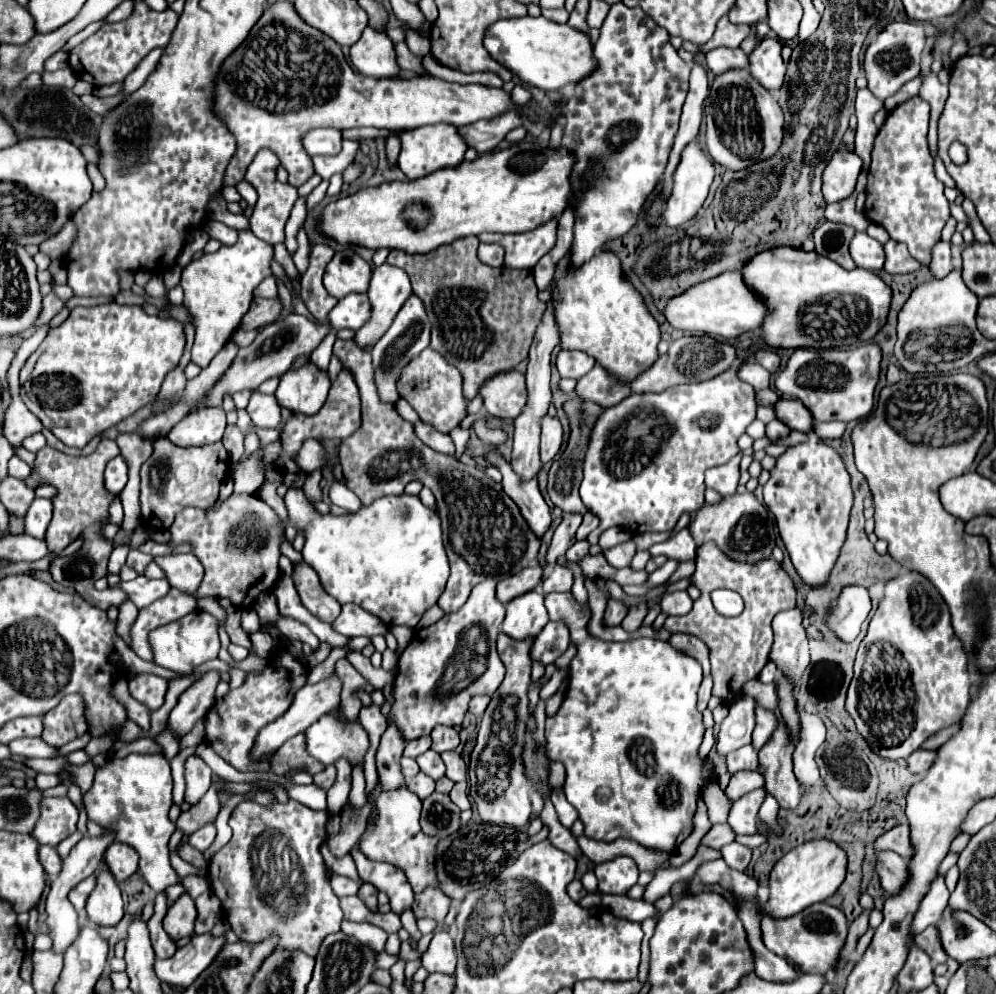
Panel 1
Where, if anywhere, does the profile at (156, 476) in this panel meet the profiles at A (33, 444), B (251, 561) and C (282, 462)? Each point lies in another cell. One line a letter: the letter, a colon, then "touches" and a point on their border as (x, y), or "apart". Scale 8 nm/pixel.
A: apart
B: touches (186, 508)
C: apart

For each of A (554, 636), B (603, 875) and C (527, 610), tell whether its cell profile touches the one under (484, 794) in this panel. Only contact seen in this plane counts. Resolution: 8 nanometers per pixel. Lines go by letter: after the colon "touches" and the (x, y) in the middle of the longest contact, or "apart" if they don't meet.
A: touches (530, 650)
B: apart
C: touches (514, 638)

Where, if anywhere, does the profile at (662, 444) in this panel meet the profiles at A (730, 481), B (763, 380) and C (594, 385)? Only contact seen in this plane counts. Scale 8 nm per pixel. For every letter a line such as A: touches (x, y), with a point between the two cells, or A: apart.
A: touches (716, 466)
B: touches (744, 380)
C: touches (618, 401)

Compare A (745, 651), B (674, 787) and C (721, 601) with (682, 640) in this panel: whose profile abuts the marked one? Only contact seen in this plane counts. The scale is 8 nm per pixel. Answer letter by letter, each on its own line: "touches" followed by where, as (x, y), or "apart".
A: touches (701, 640)
B: touches (688, 654)
C: apart

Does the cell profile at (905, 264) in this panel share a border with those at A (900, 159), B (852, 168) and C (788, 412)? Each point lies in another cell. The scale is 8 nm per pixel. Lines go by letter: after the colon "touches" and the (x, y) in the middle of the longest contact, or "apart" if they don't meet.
A: touches (908, 251)
B: apart
C: apart

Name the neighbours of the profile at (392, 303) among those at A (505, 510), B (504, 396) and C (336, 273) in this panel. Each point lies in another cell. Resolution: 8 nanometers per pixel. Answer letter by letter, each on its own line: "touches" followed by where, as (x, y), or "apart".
A: touches (356, 343)
B: apart
C: touches (369, 282)

